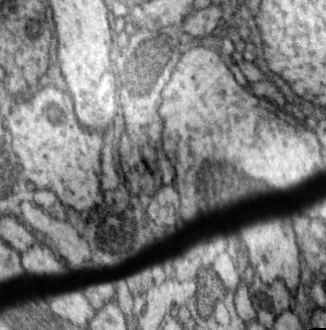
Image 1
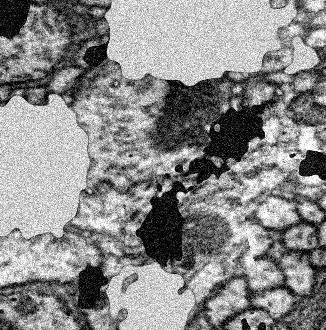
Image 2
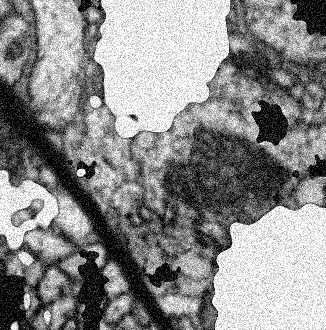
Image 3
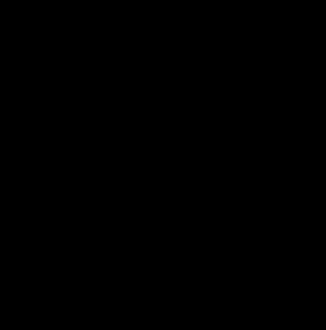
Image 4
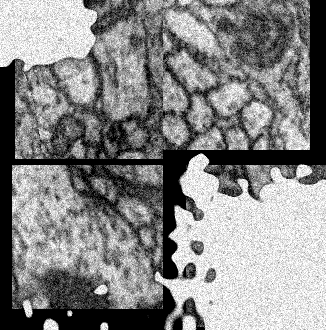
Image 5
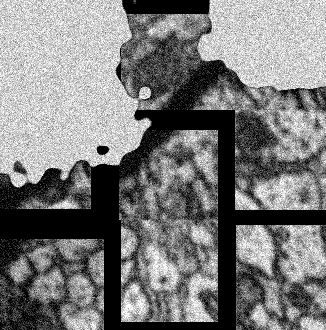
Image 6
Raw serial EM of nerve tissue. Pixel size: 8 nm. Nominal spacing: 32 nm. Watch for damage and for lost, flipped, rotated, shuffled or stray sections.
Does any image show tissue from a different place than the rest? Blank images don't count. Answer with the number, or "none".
none

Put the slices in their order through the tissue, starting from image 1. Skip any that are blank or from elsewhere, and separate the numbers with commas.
1, 3, 2, 5, 6

